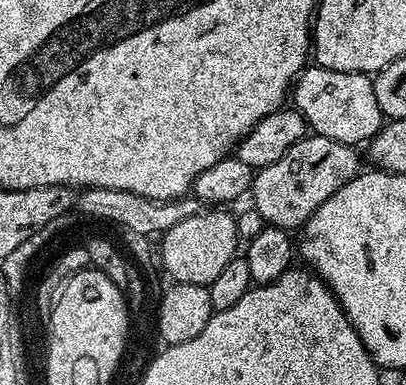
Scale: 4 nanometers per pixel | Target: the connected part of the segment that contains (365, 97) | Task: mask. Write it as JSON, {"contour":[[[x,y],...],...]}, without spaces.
{"contour":[[[317,65],[307,66],[294,81],[292,107],[305,117],[306,124],[313,134],[332,137],[332,141],[341,143],[365,144],[384,126],[384,116],[376,101],[373,78],[362,75],[359,71],[340,73]]]}

